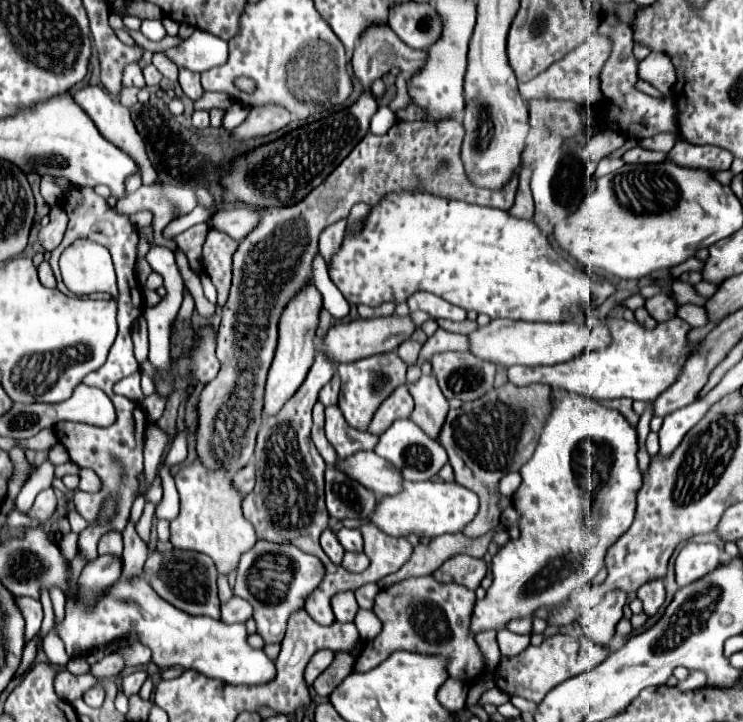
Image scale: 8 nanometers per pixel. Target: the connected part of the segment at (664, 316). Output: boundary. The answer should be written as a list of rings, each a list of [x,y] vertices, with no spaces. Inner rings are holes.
[[[659,293],[659,295],[653,295],[645,301],[645,309],[659,323],[659,321],[667,321],[669,317],[675,317],[677,303],[673,301],[673,297]]]

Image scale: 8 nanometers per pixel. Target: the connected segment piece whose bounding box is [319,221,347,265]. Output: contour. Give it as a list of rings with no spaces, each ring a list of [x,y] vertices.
[[[337,221],[337,225],[329,227],[323,233],[323,241],[319,245],[319,253],[321,253],[321,257],[325,259],[327,265],[331,265],[331,259],[341,249],[341,243],[343,243],[343,237],[345,237],[345,225],[347,225],[347,221]]]

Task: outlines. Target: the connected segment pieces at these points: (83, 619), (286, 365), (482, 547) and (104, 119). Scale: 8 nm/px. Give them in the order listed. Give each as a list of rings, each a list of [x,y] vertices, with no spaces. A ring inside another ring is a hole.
[[[137,577],[133,585],[117,581],[117,585],[109,591],[111,593],[105,593],[105,601],[101,601],[93,613],[85,613],[85,609],[77,605],[77,595],[67,601],[65,619],[57,631],[69,657],[85,655],[99,643],[111,643],[121,639],[125,633],[135,631],[139,641],[151,647],[153,663],[159,667],[179,665],[183,669],[195,669],[229,685],[263,685],[273,681],[277,675],[275,663],[265,655],[265,651],[247,643],[249,635],[245,623],[227,625],[203,615],[185,615],[185,611],[177,611],[171,603],[163,601],[143,577]]]
[[[309,285],[301,297],[295,297],[291,305],[285,307],[285,313],[281,315],[281,325],[279,325],[279,345],[277,353],[273,359],[273,365],[269,369],[267,377],[267,387],[265,387],[265,403],[263,403],[263,419],[273,417],[275,413],[281,411],[285,401],[295,395],[295,391],[301,387],[301,383],[307,377],[309,367],[313,365],[315,357],[315,329],[319,323],[319,309],[323,307],[321,303],[321,293],[315,289],[315,285]]]
[[[493,531],[489,533],[489,535],[485,535],[485,537],[481,537],[481,541],[469,541],[469,539],[465,539],[463,537],[463,533],[455,533],[455,535],[441,535],[441,537],[435,537],[435,539],[431,539],[431,543],[429,545],[417,545],[415,547],[415,555],[413,555],[413,559],[409,559],[407,561],[407,565],[403,565],[397,573],[393,573],[388,575],[382,581],[378,581],[377,585],[383,589],[391,585],[395,585],[395,583],[399,583],[399,581],[403,581],[403,579],[407,579],[407,577],[417,577],[417,575],[431,575],[445,559],[449,559],[451,555],[459,555],[459,553],[467,553],[467,555],[475,555],[475,557],[483,557],[485,555],[485,551],[487,551],[487,547],[489,547],[489,543],[491,543],[491,535],[493,535]]]
[[[87,85],[83,89],[77,89],[75,95],[73,95],[75,103],[91,117],[91,121],[95,123],[95,127],[101,131],[101,135],[111,141],[113,145],[117,145],[119,149],[125,149],[125,153],[129,153],[137,165],[141,165],[141,179],[143,179],[143,185],[151,185],[157,181],[157,173],[155,169],[149,165],[149,159],[145,157],[145,147],[141,145],[141,137],[129,117],[129,109],[125,105],[121,105],[119,101],[115,101],[113,97],[109,97],[109,93],[103,89],[103,87],[97,87],[97,85]]]

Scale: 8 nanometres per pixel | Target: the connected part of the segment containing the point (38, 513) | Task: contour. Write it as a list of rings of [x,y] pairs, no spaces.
[[[49,487],[49,489],[45,489],[45,491],[41,491],[37,495],[37,499],[35,499],[35,503],[33,503],[33,507],[31,507],[31,511],[27,515],[35,517],[35,519],[39,519],[39,523],[43,523],[45,519],[53,517],[55,507],[57,507],[57,499],[55,499],[53,489]]]

